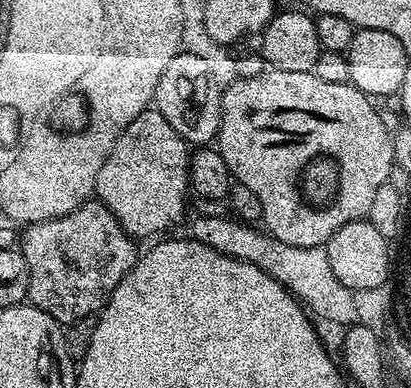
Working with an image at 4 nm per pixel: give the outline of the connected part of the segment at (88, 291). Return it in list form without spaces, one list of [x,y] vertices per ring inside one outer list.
[[[98,201],[82,203],[73,213],[65,217],[57,217],[49,221],[33,223],[22,228],[23,244],[21,250],[25,257],[25,265],[29,265],[29,289],[27,299],[30,306],[49,313],[61,325],[84,319],[90,315],[98,316],[103,306],[109,301],[113,289],[129,273],[137,258],[136,240],[121,229],[117,217]]]

